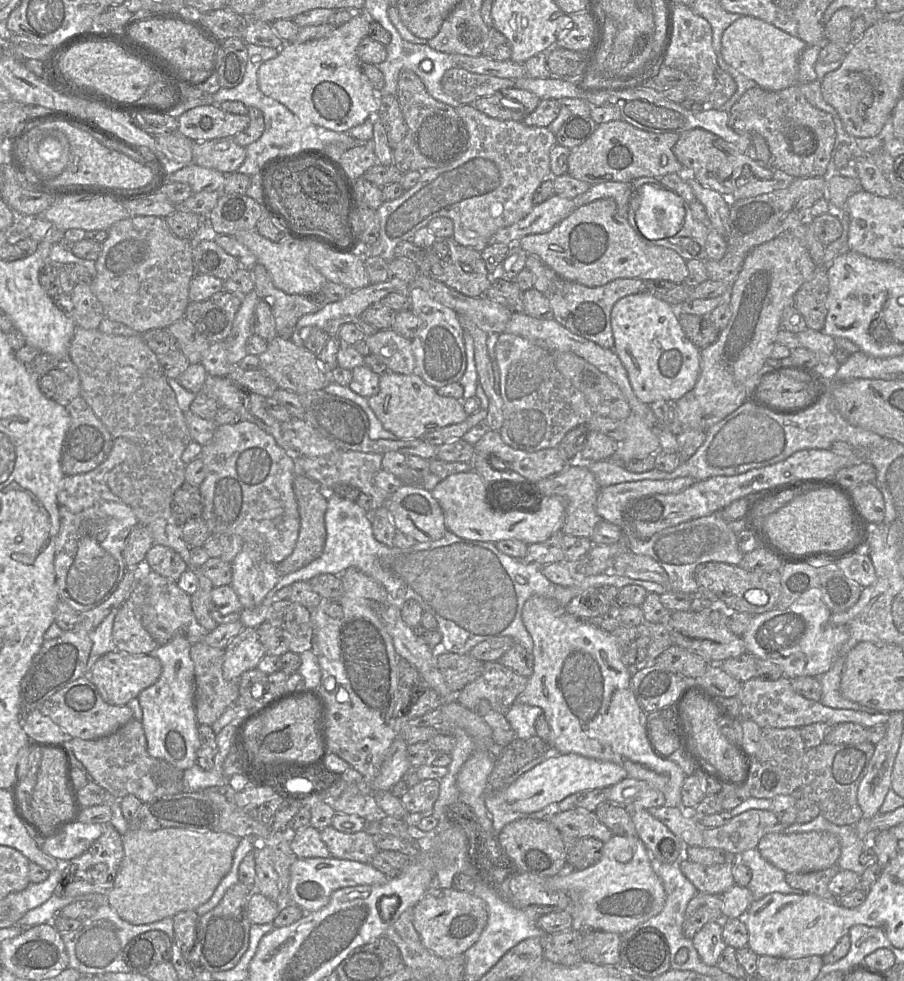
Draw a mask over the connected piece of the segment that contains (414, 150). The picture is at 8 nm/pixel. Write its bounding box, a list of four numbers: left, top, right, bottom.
[393,70,468,172]

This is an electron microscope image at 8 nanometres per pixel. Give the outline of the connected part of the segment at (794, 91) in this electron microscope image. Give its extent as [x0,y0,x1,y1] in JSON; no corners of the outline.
[729,84,836,179]

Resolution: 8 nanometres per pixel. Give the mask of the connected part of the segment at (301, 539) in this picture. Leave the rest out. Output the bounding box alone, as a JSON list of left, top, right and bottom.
[277,472,327,577]

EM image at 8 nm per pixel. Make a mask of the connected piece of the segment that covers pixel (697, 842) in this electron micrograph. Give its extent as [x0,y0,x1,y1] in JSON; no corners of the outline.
[647,805,703,847]

